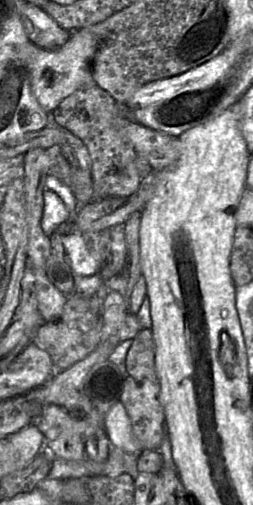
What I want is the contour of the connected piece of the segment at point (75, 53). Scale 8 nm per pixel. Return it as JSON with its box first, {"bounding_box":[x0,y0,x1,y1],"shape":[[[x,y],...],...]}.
{"bounding_box":[30,19,109,112],"shape":[[[108,19],[73,31],[60,48],[40,50],[30,68],[32,92],[46,112],[52,112],[65,98],[81,88],[94,85],[91,72],[92,59],[101,40],[109,33]]]}

